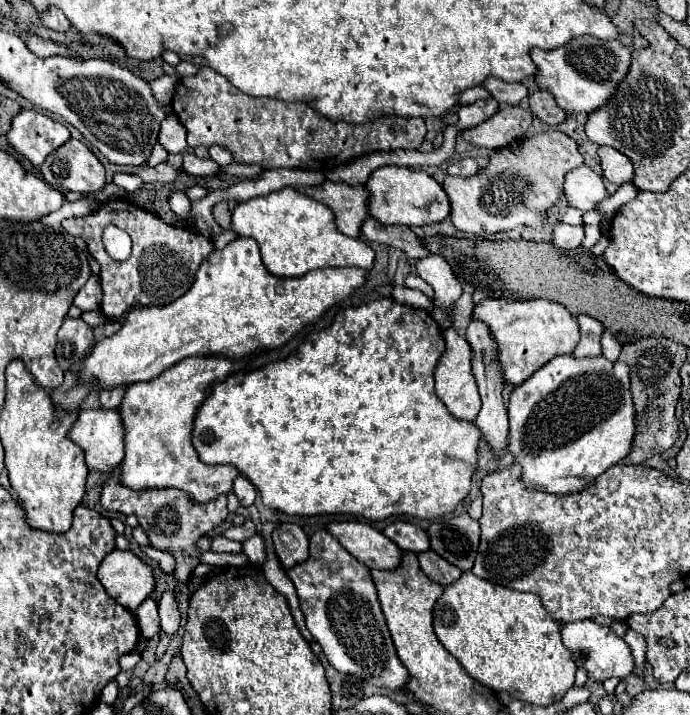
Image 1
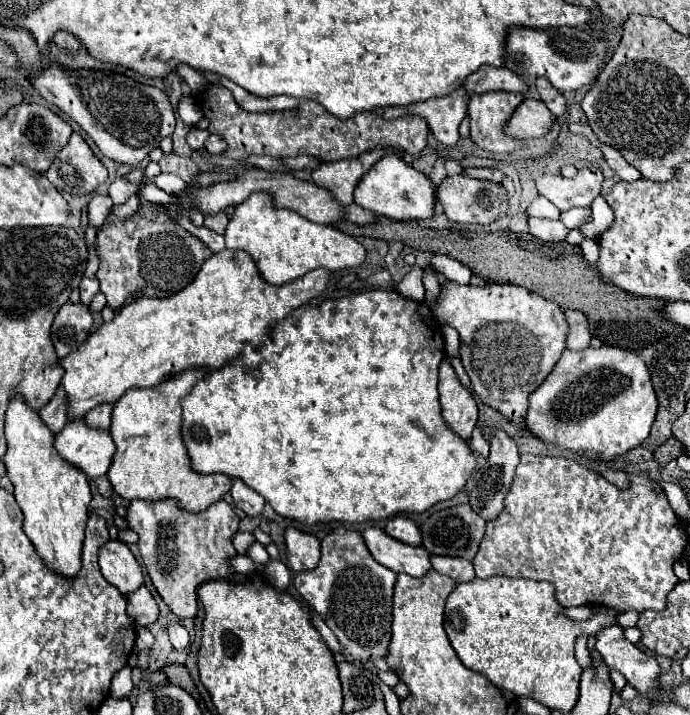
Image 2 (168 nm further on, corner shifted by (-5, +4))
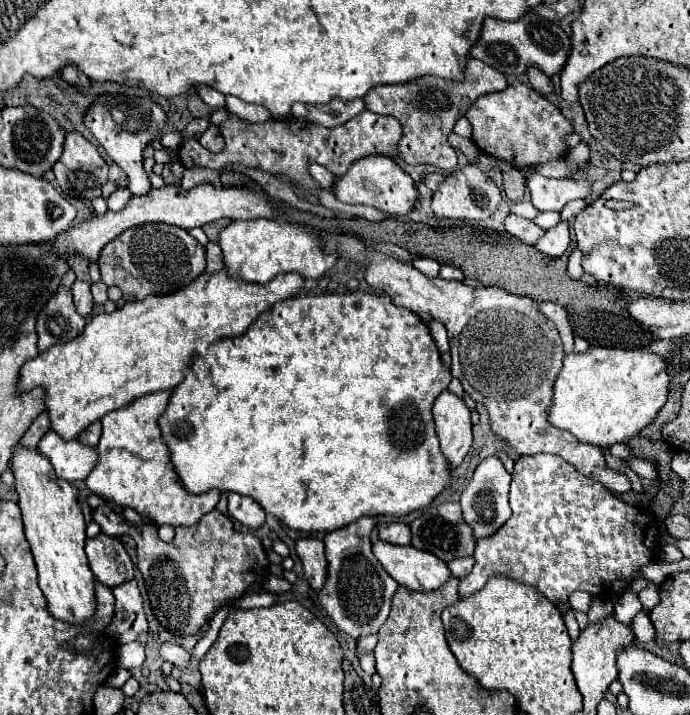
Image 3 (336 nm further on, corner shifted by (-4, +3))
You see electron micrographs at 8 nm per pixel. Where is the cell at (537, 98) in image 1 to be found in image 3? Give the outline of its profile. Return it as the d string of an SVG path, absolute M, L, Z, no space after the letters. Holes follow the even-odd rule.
M532 66L532 70L528 70L526 76L528 76L530 86L532 86L536 92L540 92L542 96L548 96L548 94L554 92L554 84L552 84L552 80L550 80L540 68Z

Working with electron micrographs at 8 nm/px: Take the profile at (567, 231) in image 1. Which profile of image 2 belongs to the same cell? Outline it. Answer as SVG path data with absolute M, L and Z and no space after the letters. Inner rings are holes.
M529 219L529 233L541 241L565 241L569 229L561 221Z

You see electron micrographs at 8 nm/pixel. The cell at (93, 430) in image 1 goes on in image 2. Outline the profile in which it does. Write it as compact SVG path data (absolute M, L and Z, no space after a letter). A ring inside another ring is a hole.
M223 249L215 255L211 255L201 271L197 273L195 281L187 285L183 291L179 291L173 297L167 299L147 299L139 297L131 303L127 303L109 323L103 323L77 353L71 353L69 357L63 357L59 363L65 369L61 385L65 387L69 395L69 421L61 433L55 435L55 449L59 455L69 461L75 467L81 467L81 471L87 473L87 477L97 479L107 473L107 469L113 463L115 455L115 443L111 439L109 431L89 427L83 419L83 415L97 407L99 403L115 403L127 389L133 387L155 387L167 377L173 377L185 369L191 367L207 367L207 369L221 369L223 365L235 361L245 351L259 349L269 343L271 339L271 327L283 319L287 319L297 307L307 305L311 299L319 297L331 279L329 269L315 269L307 275L295 279L293 283L285 283L281 287L269 285L265 279L261 279L261 273L257 271L257 265L253 257L245 251L229 251Z

